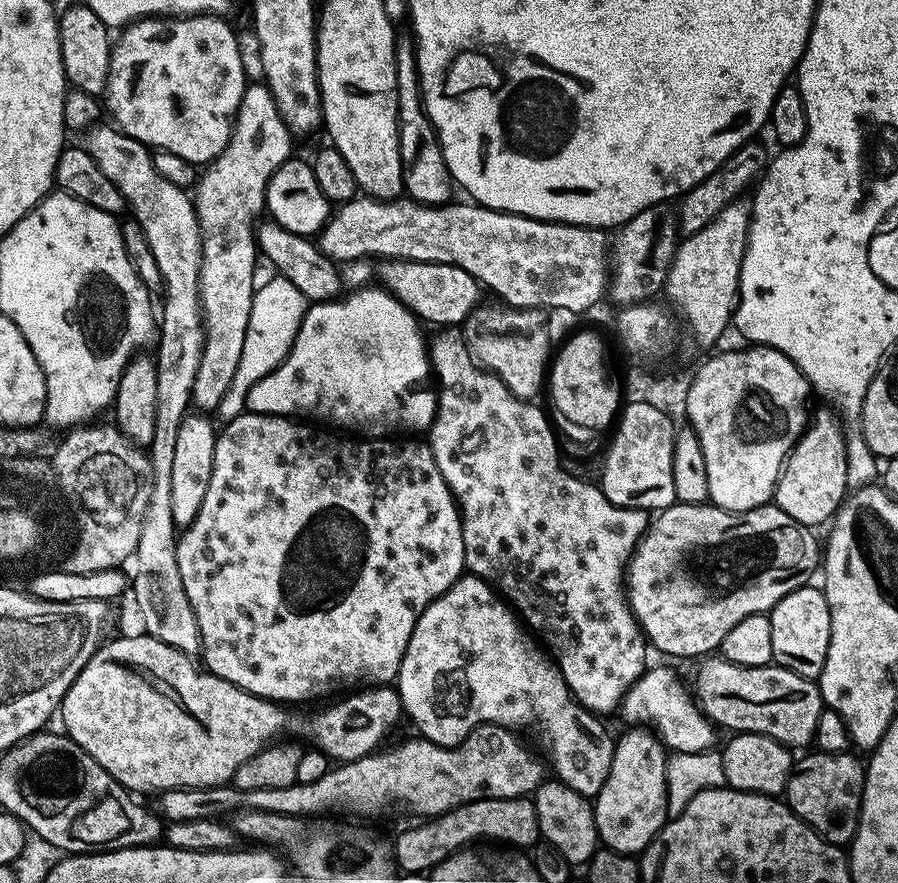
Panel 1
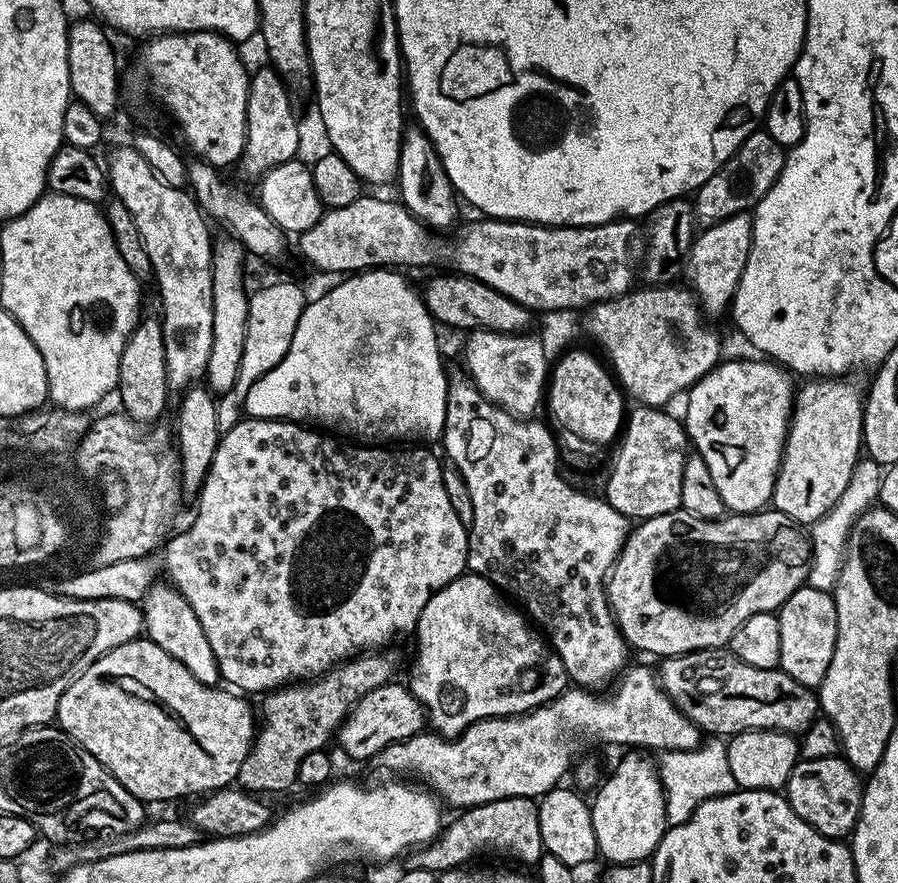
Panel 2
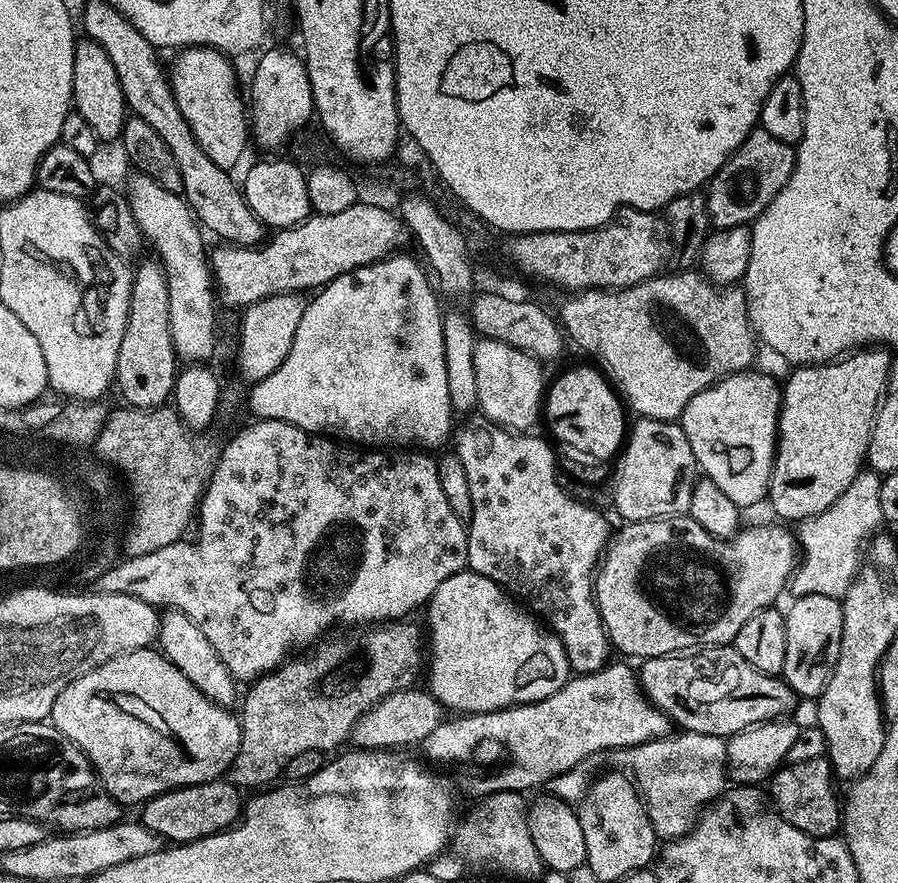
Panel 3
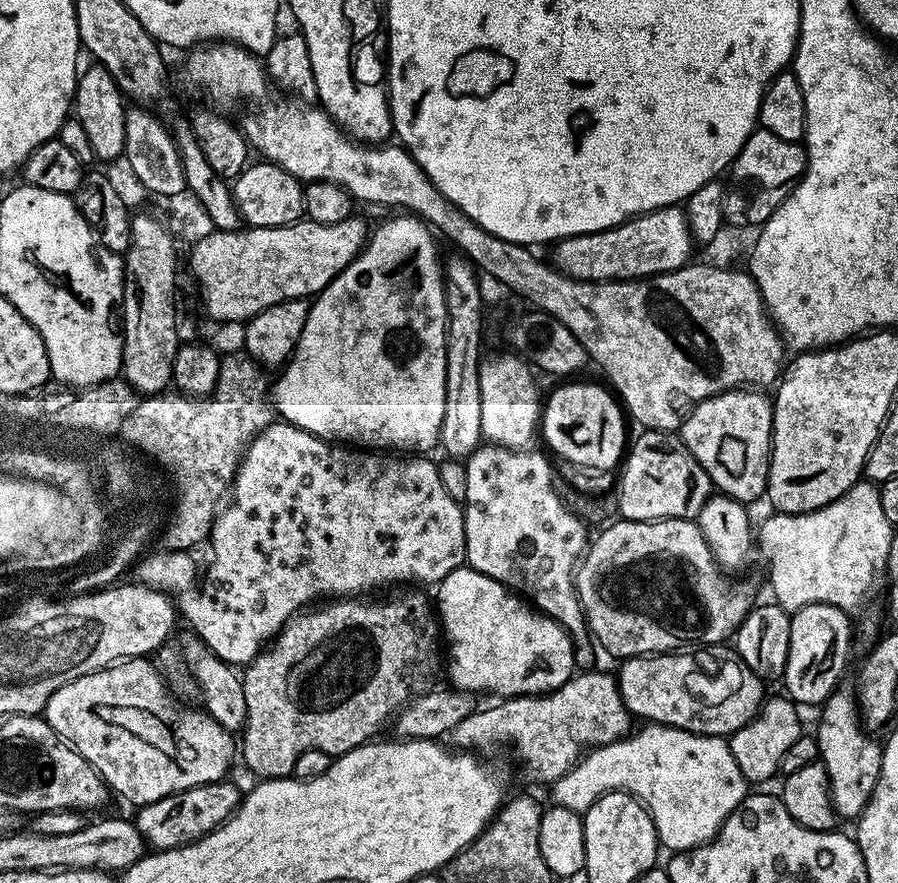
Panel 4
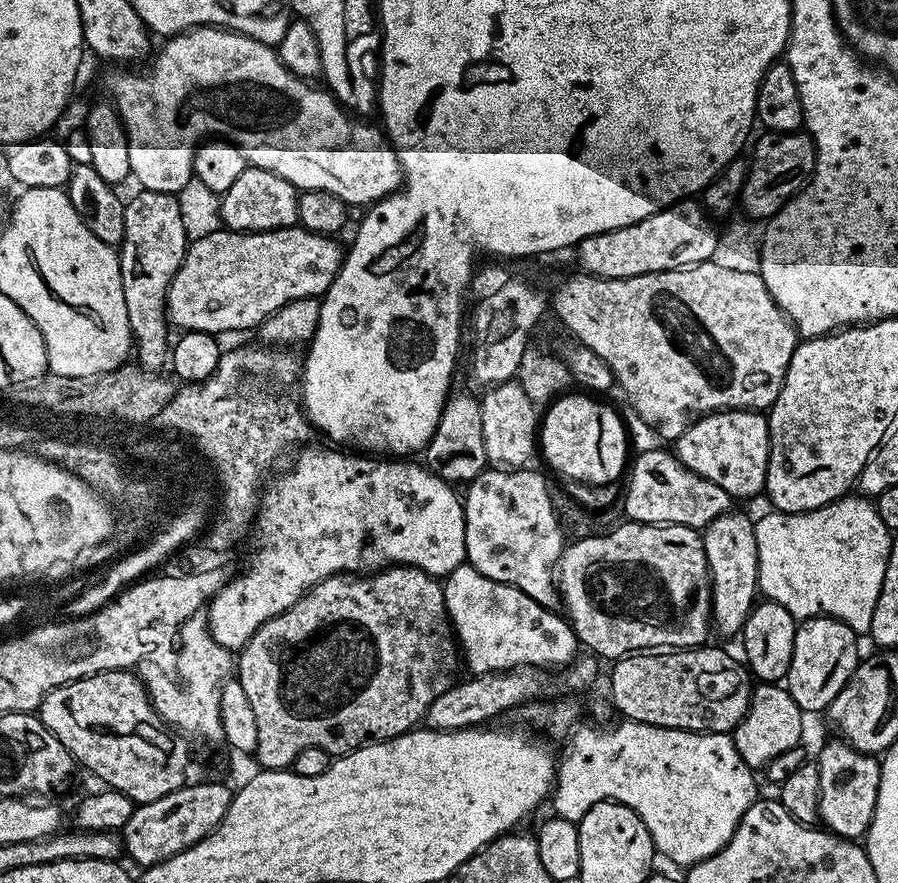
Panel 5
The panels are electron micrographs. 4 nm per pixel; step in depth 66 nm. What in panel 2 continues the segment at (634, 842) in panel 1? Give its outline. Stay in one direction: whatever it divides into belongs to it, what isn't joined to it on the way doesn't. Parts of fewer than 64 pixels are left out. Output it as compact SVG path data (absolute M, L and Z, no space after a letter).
M628 750L623 755L624 757L617 762L612 777L608 781L605 779L595 789L590 800L596 850L601 857L605 856L605 861L608 864L625 864L626 862L648 860L656 851L658 842L664 837L664 833L669 827L666 806L664 805L664 787L660 784L657 765L654 760L651 760L653 757L640 750Z

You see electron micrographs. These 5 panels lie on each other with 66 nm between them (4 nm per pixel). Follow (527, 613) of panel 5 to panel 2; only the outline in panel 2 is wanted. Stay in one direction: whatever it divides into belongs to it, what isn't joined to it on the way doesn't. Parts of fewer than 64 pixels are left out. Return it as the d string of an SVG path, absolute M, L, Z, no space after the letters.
M465 572L435 592L419 616L414 633L418 652L408 685L423 705L429 727L440 736L448 739L460 736L478 720L524 715L548 704L567 689L570 677L560 656L530 628L531 623L521 611L502 605L500 599L499 589L484 576Z

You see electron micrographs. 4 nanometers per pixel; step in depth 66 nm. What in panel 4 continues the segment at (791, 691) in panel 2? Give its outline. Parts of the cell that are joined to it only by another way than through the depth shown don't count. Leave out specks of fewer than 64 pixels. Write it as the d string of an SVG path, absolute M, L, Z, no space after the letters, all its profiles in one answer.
M727 643L700 646L695 650L677 650L671 654L629 656L621 664L624 665L616 676L616 686L622 694L622 702L633 717L640 719L641 716L641 721L681 728L700 736L731 736L759 714L766 699L765 681L755 676L750 666L742 662L735 647Z

